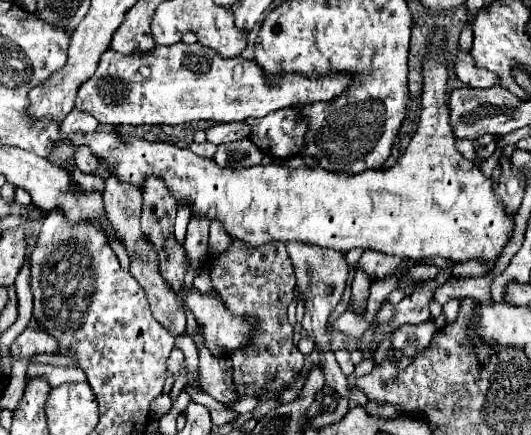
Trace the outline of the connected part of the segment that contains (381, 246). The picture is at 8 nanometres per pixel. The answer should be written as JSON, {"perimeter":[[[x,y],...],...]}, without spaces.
{"perimeter":[[[436,27],[428,37],[430,53],[424,55],[422,61],[422,115],[418,123],[418,131],[412,137],[412,143],[406,147],[404,155],[396,165],[388,169],[368,169],[356,175],[344,173],[328,173],[322,167],[282,167],[282,165],[256,165],[248,169],[226,169],[218,167],[212,159],[204,159],[194,155],[190,149],[178,149],[168,143],[148,143],[142,139],[126,141],[122,135],[96,131],[92,135],[72,135],[72,141],[78,145],[88,145],[96,157],[110,165],[110,171],[118,175],[118,179],[126,183],[134,183],[142,187],[146,175],[158,175],[166,181],[176,201],[188,201],[194,213],[208,215],[210,219],[224,219],[224,227],[230,237],[242,239],[252,247],[270,243],[270,241],[302,241],[314,243],[320,247],[332,247],[336,251],[358,249],[374,249],[380,253],[392,253],[408,259],[422,257],[446,257],[454,263],[464,261],[496,261],[504,247],[510,243],[514,233],[514,217],[506,213],[504,203],[494,191],[494,183],[486,177],[472,161],[462,157],[454,147],[454,133],[450,125],[450,111],[446,105],[448,95],[448,69],[444,59],[446,31],[444,27]]]}

